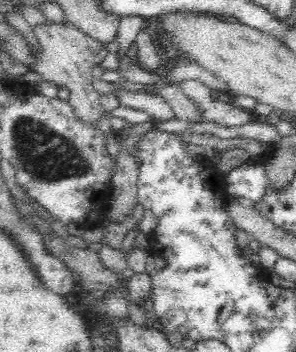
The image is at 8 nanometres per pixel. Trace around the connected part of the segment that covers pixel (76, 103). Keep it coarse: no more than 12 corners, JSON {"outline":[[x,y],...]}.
{"outline":[[69,21],[34,26],[42,54],[31,66],[68,88],[81,121],[103,118],[92,73],[106,45]]}

